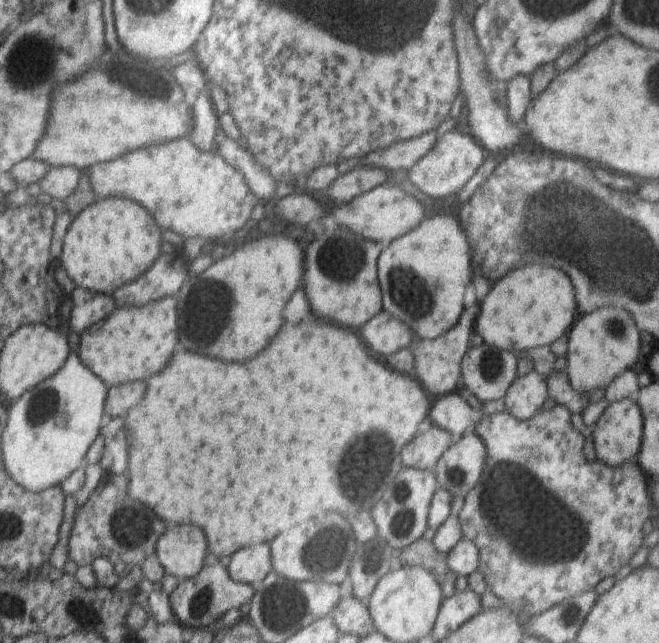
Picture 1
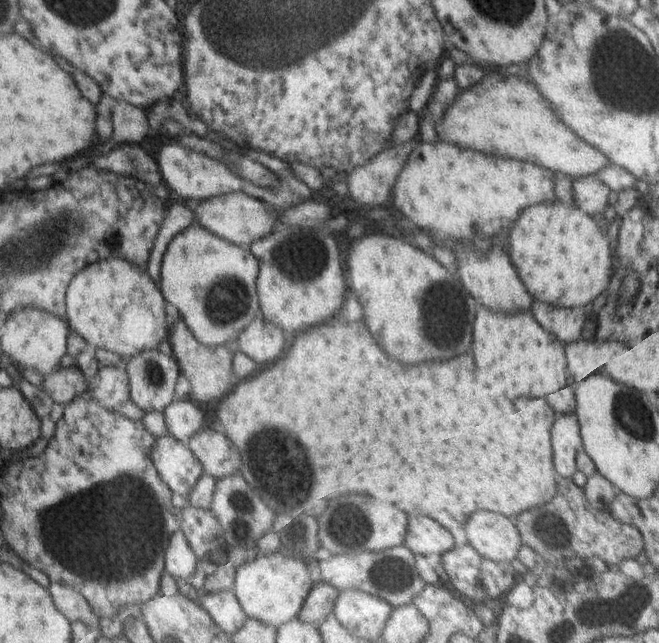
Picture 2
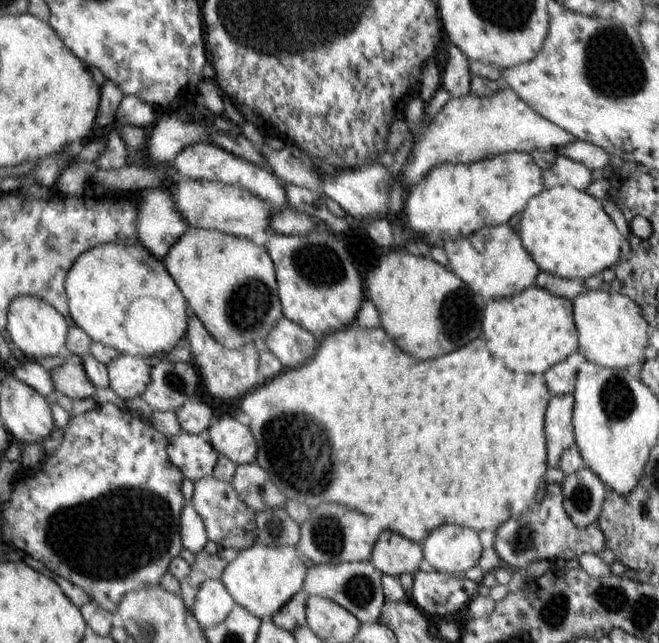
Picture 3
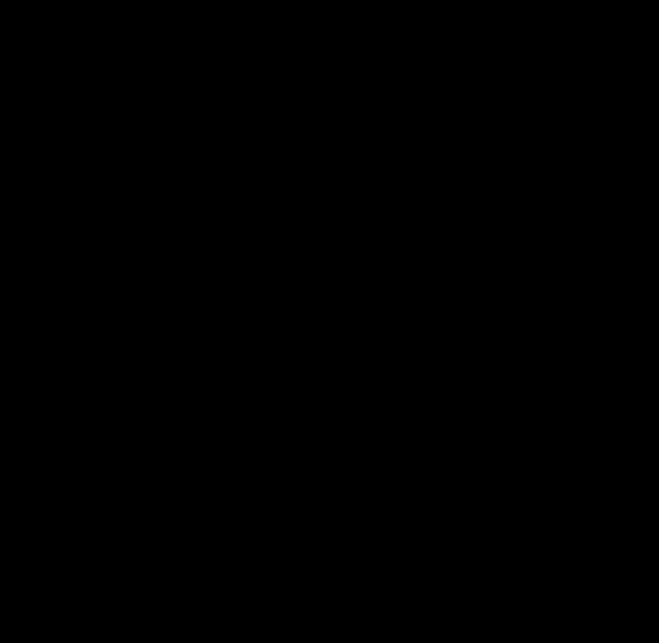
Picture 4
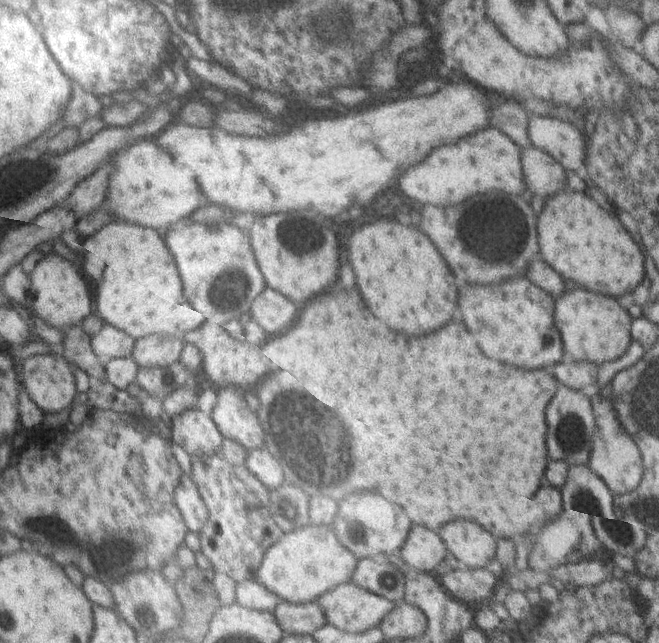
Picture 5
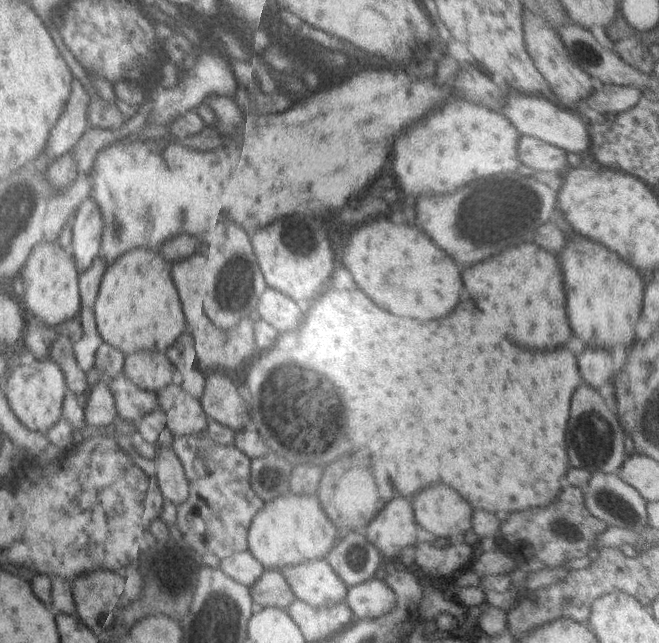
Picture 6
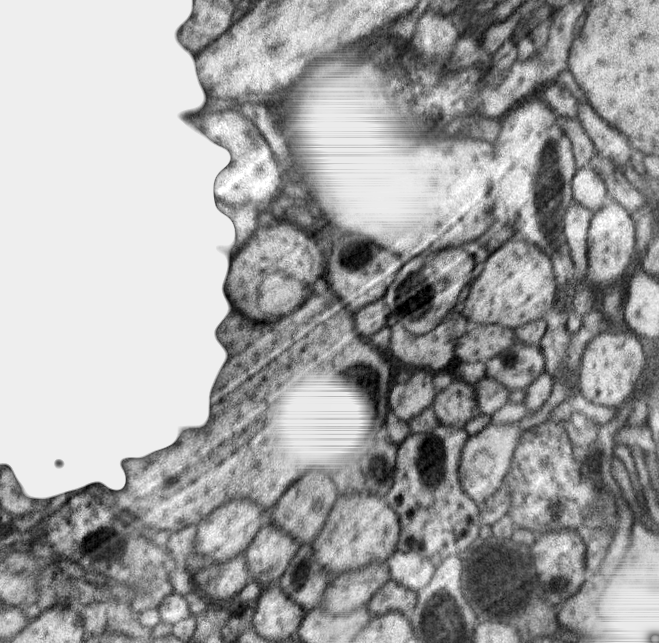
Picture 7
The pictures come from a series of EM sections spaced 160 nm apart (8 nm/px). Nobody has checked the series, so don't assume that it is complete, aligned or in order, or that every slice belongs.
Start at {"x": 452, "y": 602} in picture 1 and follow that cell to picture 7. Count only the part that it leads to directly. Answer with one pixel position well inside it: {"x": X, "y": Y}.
{"x": 407, "y": 569}

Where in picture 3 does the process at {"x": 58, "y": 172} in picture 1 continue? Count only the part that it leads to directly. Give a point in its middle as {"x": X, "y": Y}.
{"x": 564, "y": 172}

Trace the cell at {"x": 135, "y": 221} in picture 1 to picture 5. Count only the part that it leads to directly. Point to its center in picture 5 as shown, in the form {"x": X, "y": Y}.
{"x": 592, "y": 248}

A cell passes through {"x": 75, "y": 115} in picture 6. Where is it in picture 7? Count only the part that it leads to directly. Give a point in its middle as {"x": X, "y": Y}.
{"x": 609, "y": 144}

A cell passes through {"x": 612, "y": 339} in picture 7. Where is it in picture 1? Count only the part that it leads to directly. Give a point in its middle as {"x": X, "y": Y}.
{"x": 617, "y": 432}

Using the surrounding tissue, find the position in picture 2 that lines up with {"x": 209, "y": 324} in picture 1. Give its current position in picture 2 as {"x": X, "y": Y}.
{"x": 439, "y": 334}

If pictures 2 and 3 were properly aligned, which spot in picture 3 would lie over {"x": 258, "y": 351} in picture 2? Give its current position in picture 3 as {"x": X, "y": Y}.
{"x": 281, "y": 353}

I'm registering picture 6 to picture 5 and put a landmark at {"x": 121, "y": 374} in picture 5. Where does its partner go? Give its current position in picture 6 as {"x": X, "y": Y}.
{"x": 104, "y": 396}

